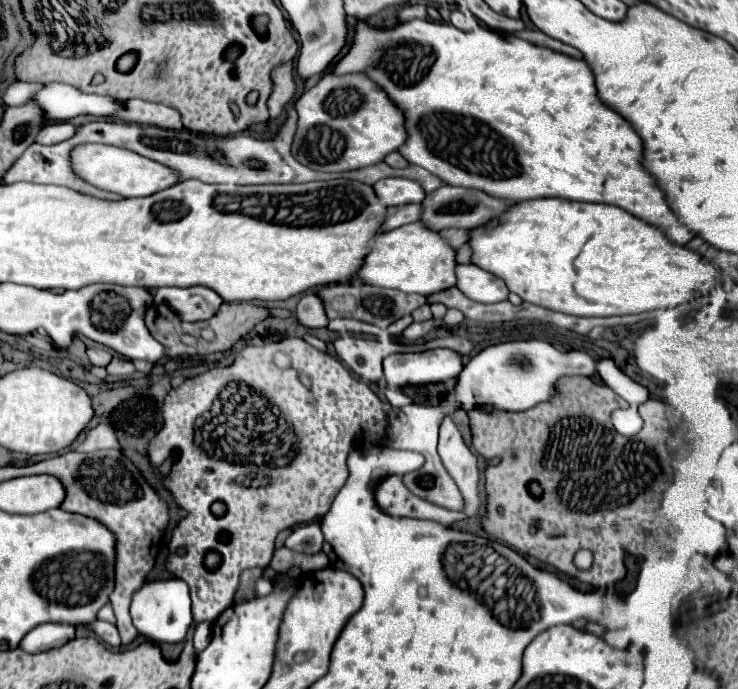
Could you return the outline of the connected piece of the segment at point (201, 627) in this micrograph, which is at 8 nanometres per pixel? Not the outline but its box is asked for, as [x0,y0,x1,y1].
[193,622,212,655]

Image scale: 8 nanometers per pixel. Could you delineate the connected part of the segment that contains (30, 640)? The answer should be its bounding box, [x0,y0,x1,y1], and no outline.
[20,623,72,653]

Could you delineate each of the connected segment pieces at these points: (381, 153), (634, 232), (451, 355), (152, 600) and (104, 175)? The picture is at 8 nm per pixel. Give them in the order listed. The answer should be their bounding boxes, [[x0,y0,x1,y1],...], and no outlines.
[[292,73,406,173],[468,197,720,317],[384,349,462,389],[130,579,194,643],[70,145,178,197]]

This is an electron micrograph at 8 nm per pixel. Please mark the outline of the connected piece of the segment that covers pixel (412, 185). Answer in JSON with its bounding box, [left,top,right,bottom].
[374,177,426,207]

